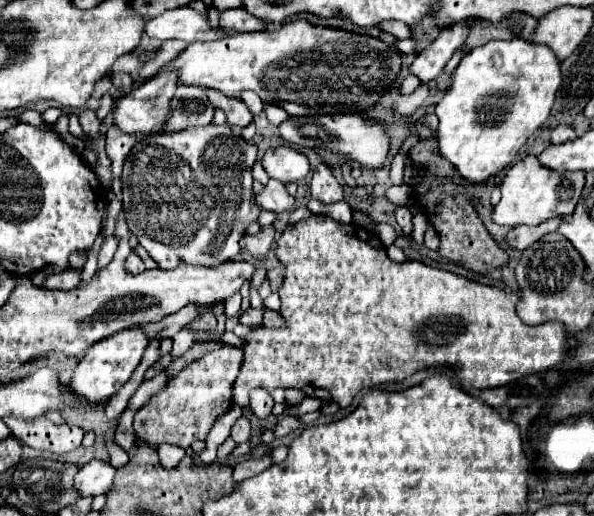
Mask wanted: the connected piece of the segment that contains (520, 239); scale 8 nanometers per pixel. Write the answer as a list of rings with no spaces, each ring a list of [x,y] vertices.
[[[552,218],[550,222],[544,222],[542,226],[518,226],[506,234],[506,242],[512,250],[526,250],[530,244],[534,244],[544,234],[556,232],[560,224],[562,224],[560,218]]]

